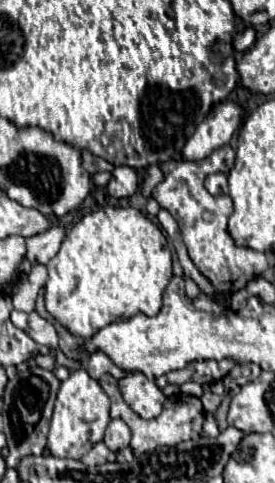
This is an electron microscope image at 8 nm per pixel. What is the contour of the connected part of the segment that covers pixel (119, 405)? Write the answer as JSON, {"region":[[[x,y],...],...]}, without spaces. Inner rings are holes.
{"region":[[[104,375],[104,377],[100,379],[100,385],[102,385],[102,389],[106,391],[106,395],[110,397],[111,418],[124,419],[124,421],[128,423],[128,427],[132,429],[130,449],[132,449],[132,453],[134,453],[136,457],[142,455],[142,453],[146,453],[146,451],[154,451],[156,447],[162,447],[162,445],[176,445],[176,443],[180,443],[180,441],[188,441],[188,439],[192,439],[194,433],[196,433],[196,437],[200,437],[202,423],[204,423],[204,409],[202,409],[202,403],[200,403],[198,397],[186,395],[186,402],[178,397],[169,399],[164,404],[162,413],[160,413],[156,419],[146,421],[146,419],[138,417],[138,415],[122,401],[122,395],[120,395],[120,391],[118,391],[116,379],[114,379],[112,375]]]}

